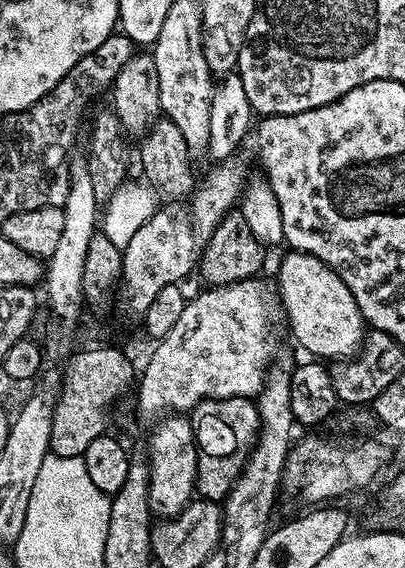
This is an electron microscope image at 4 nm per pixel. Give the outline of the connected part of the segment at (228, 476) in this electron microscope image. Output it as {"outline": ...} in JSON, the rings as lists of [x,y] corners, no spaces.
{"outline":[[[209,397],[191,410],[190,420],[196,436],[196,493],[203,500],[223,502],[240,478],[240,470],[252,451],[260,431],[260,416],[250,397]]]}

